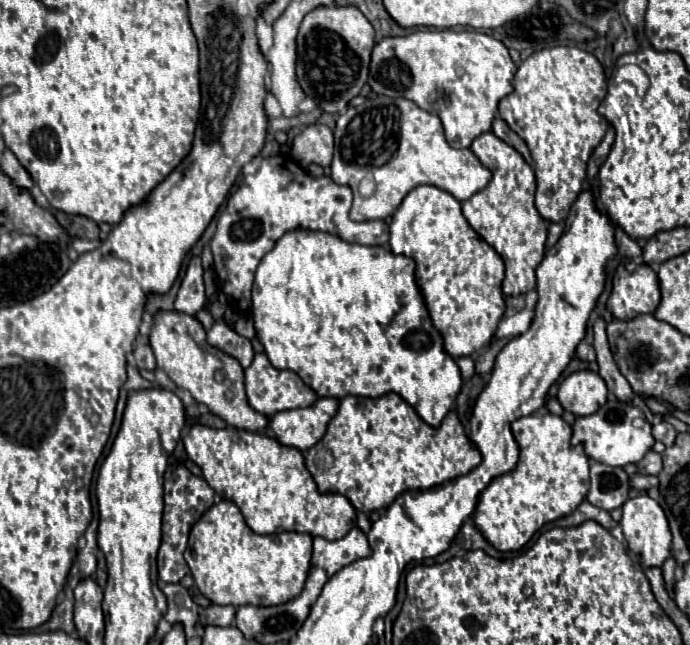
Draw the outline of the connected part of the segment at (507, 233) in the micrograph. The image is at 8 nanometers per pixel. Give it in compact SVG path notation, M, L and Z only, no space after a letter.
M493 132L477 136L471 144L471 152L479 162L491 170L491 182L479 190L475 196L463 202L463 216L469 226L489 242L505 262L503 294L517 296L535 288L535 268L543 260L547 224L535 208L535 174L533 168L523 160L523 156L497 138Z

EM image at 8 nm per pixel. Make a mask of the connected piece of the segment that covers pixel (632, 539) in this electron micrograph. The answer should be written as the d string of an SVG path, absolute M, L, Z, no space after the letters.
M635 496L629 498L623 504L623 518L621 518L623 534L629 544L629 550L639 556L641 566L661 566L669 556L671 556L671 532L669 532L669 522L665 518L665 512L661 510L659 502L655 502L649 496Z

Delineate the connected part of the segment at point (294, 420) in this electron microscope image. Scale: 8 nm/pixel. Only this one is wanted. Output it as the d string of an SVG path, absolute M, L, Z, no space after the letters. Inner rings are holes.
M317 398L313 406L277 412L271 416L269 426L281 444L307 450L323 438L327 424L335 416L337 408L337 398Z

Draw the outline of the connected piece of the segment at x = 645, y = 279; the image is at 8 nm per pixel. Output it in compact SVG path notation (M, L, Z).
M623 260L613 274L613 290L605 306L617 320L631 320L639 314L653 314L659 300L655 270L647 264Z

